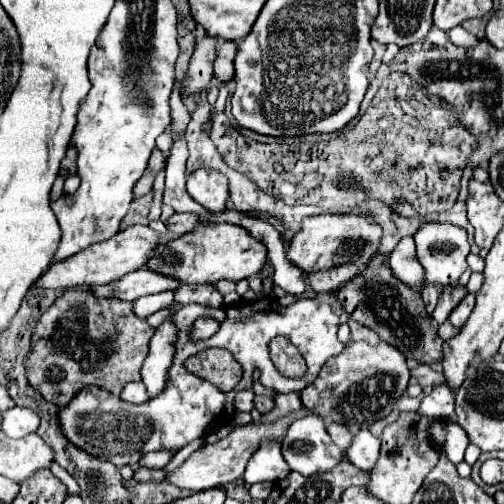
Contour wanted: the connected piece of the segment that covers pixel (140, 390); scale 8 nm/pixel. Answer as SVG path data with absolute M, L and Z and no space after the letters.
M130 383L130 385L126 385L126 389L122 391L122 395L120 395L124 401L128 401L128 403L146 403L150 397L148 397L148 393L146 393L146 387L144 387L144 383Z

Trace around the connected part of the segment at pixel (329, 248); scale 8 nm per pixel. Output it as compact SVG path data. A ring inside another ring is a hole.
M318 215L306 217L302 221L302 231L296 233L286 249L286 257L290 263L300 267L306 273L330 269L332 265L350 263L354 255L360 255L364 263L376 255L378 243L382 237L382 229L372 223L364 215Z

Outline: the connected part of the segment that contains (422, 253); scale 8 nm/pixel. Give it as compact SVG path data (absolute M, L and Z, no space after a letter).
M424 223L414 235L416 241L416 259L424 267L424 285L452 285L466 271L466 255L470 253L470 245L466 239L466 231L454 225L442 223Z

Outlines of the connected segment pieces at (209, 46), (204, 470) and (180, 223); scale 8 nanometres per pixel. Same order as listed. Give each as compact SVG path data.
M202 37L196 43L196 51L190 59L190 69L186 73L184 89L186 93L202 91L208 87L208 81L212 77L212 65L214 65L214 53L216 53L216 39L214 37Z
M300 409L288 417L278 419L276 423L270 425L246 425L246 427L238 427L236 431L232 431L230 435L226 435L224 439L216 441L216 443L206 443L200 449L196 449L178 469L174 469L170 475L166 475L164 481L180 487L180 489L188 489L188 491L204 491L204 489L212 489L224 483L230 483L234 479L240 479L244 475L246 463L248 459L254 455L254 449L258 449L258 441L262 441L262 437L274 437L274 439L282 439L282 433L286 433L286 425L290 421L294 421L294 417L302 417L302 413L308 413L306 409Z
M174 213L170 219L166 219L166 227L170 233L174 235L182 235L192 231L198 225L198 217L194 217L192 213Z

